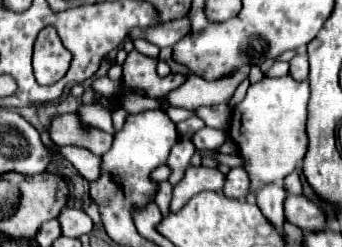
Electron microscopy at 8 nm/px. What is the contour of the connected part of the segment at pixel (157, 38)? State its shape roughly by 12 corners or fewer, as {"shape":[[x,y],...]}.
{"shape":[[190,17],[162,27],[130,31],[130,39],[146,39],[158,47],[174,47],[190,33]]}

